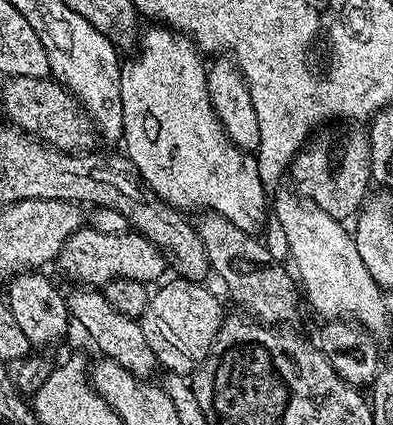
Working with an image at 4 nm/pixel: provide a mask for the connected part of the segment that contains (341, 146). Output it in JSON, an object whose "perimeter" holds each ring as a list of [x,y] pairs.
{"perimeter":[[[328,125],[317,130],[290,168],[295,190],[322,209],[322,213],[330,213],[330,217],[341,221],[351,220],[364,206],[372,183],[368,133],[356,127],[359,126]]]}

